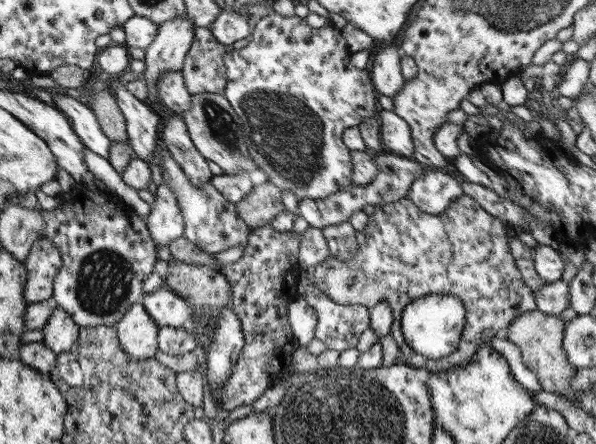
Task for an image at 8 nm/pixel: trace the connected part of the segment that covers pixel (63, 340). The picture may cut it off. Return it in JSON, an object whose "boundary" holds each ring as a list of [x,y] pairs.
{"boundary":[[[54,305],[50,317],[41,329],[41,342],[56,355],[66,352],[76,343],[78,328],[68,313]]]}

